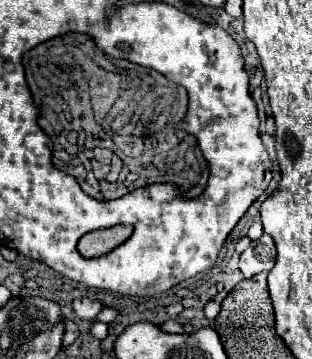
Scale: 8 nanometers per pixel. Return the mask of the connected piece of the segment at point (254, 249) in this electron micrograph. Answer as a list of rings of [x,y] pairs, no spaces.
[[[262,235],[260,239],[252,241],[250,247],[240,255],[240,271],[244,277],[254,277],[262,271],[270,271],[276,261],[276,245],[270,235]]]

